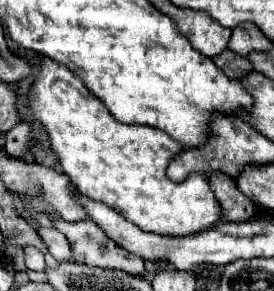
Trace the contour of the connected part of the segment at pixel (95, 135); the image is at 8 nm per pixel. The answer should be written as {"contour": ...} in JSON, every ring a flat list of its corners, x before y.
{"contour":[[43,57,39,63,39,75,29,89,29,109,33,119,47,131,51,141,51,151,57,155,63,173,75,181,79,191,93,201,101,201,113,207,121,217,139,225,143,231,153,231,159,235,191,235,207,229,221,217,219,203,209,189,207,177,189,175,183,183,173,183,167,179,165,169,173,153,181,151,181,145,175,143,167,133,147,127,147,125,123,125,111,117,101,101,87,91,87,87,63,65]]}

